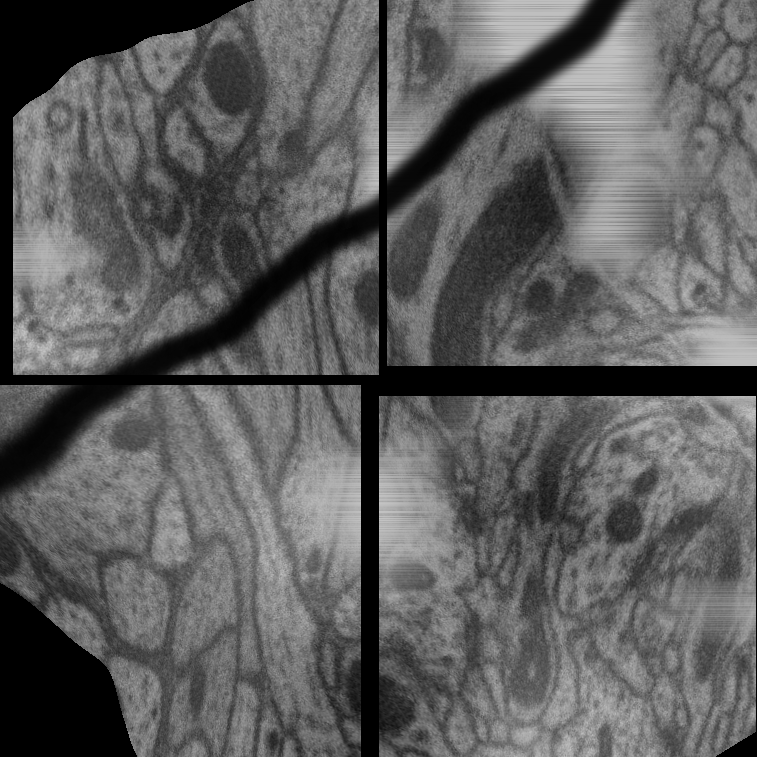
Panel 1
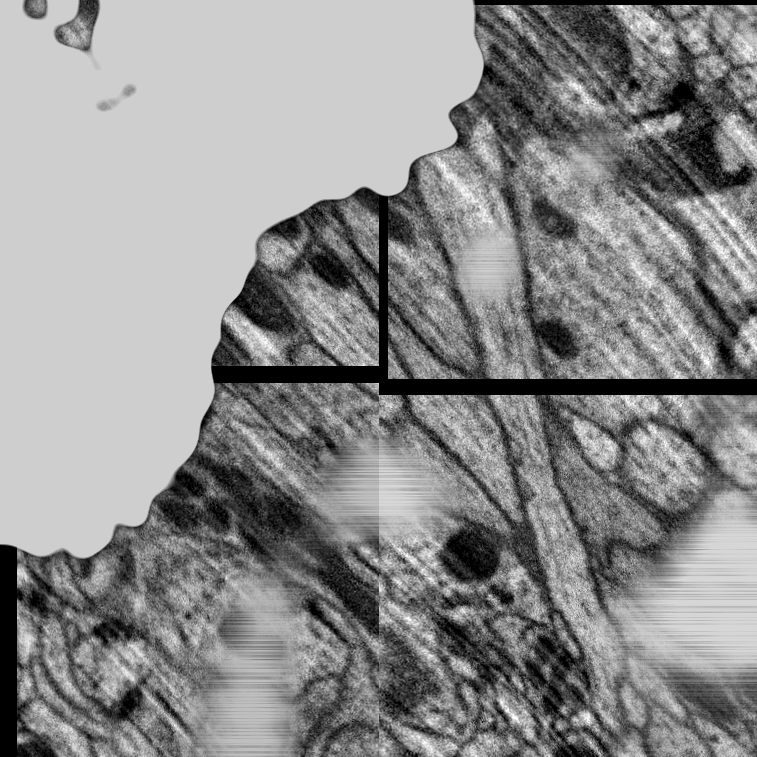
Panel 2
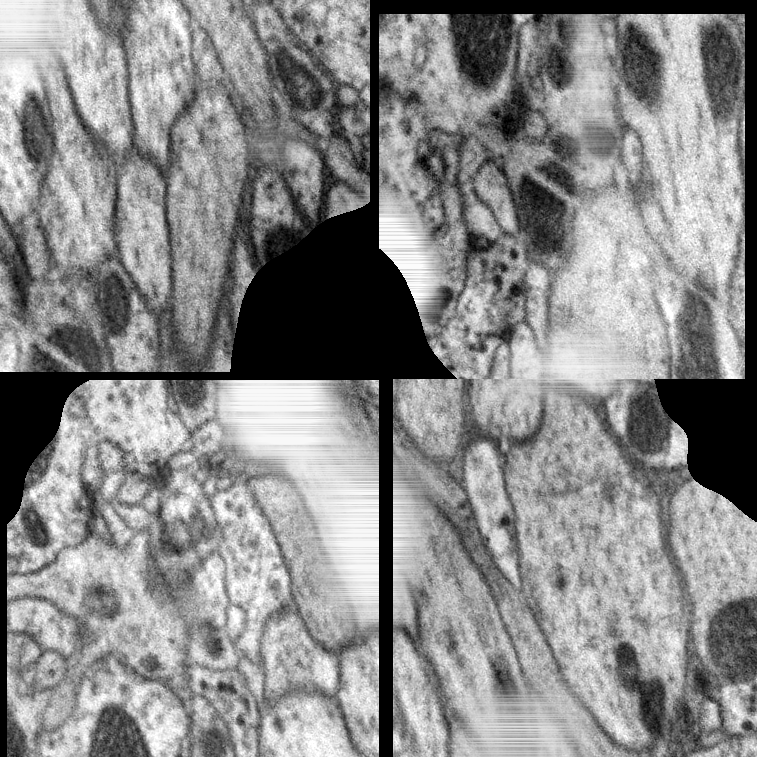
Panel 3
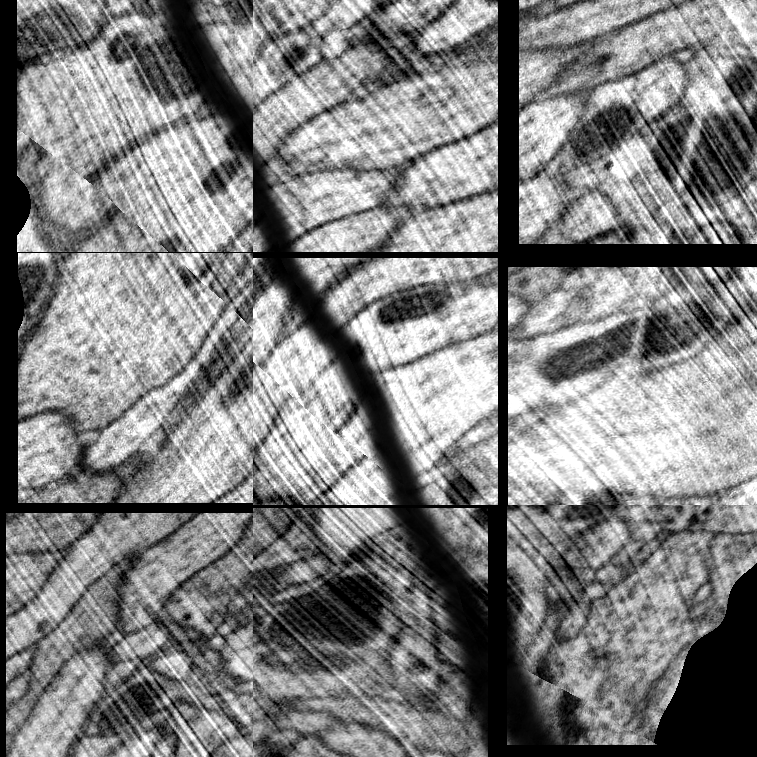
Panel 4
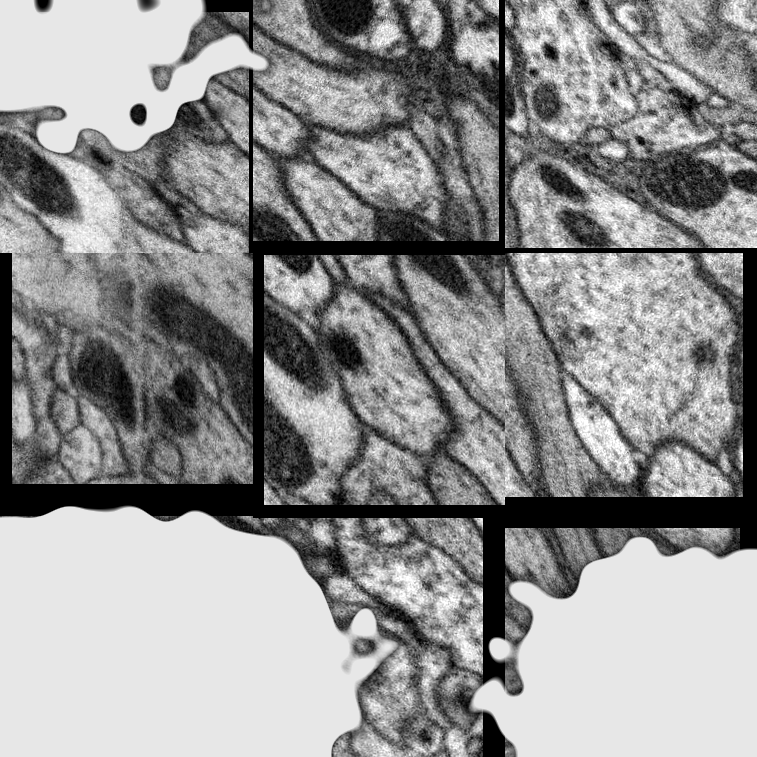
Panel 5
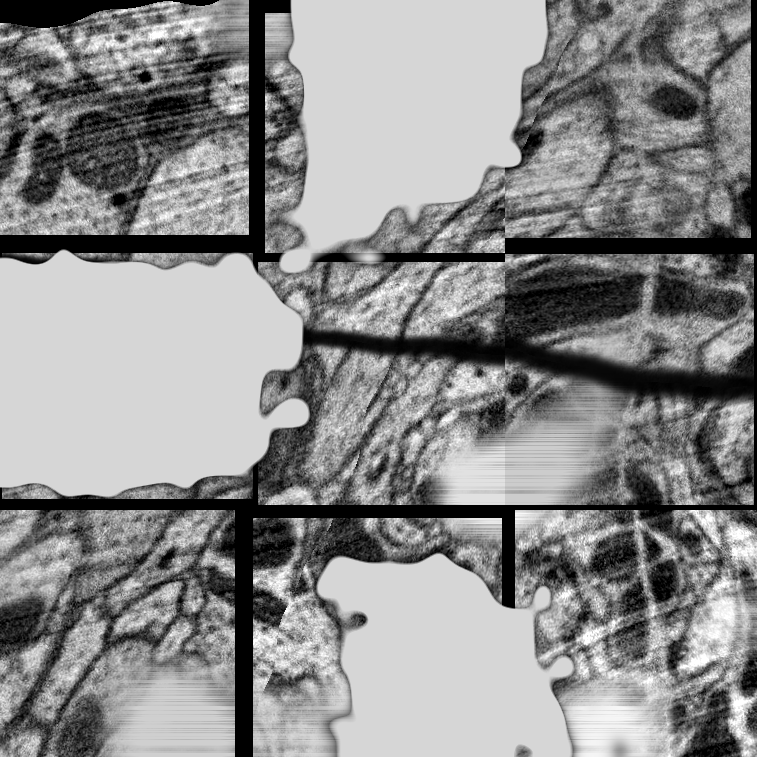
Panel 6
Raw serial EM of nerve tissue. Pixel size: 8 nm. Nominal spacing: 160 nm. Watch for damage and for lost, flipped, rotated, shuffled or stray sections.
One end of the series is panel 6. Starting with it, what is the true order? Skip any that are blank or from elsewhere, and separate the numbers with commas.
6, 2, 1, 5, 3, 4

